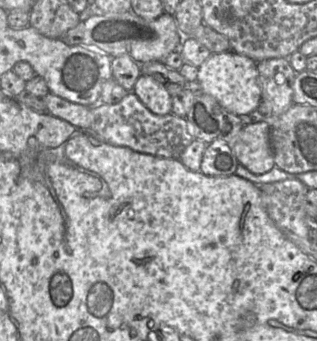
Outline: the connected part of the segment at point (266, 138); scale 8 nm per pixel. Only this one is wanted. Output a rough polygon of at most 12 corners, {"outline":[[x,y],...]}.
{"outline":[[268,120],[251,123],[228,142],[254,174],[274,166]]}

